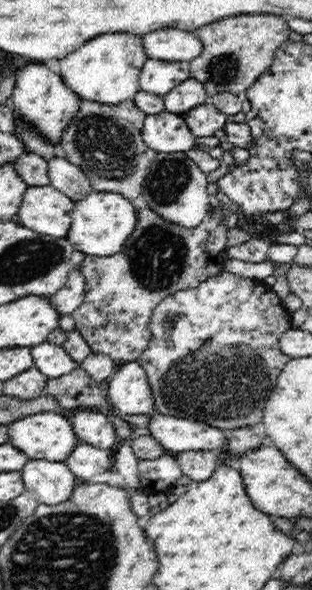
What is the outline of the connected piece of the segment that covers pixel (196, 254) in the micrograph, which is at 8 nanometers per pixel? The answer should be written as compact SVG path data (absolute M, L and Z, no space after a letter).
M150 208L137 210L138 223L122 249L114 255L87 255L81 263L85 277L85 299L82 305L72 312L76 329L89 343L92 354L104 354L114 363L131 362L148 347L152 339L150 332L154 308L176 291L194 289L212 275L222 273L225 266L224 247L231 224L222 224L222 211L209 212L199 226L184 228L166 222Z

